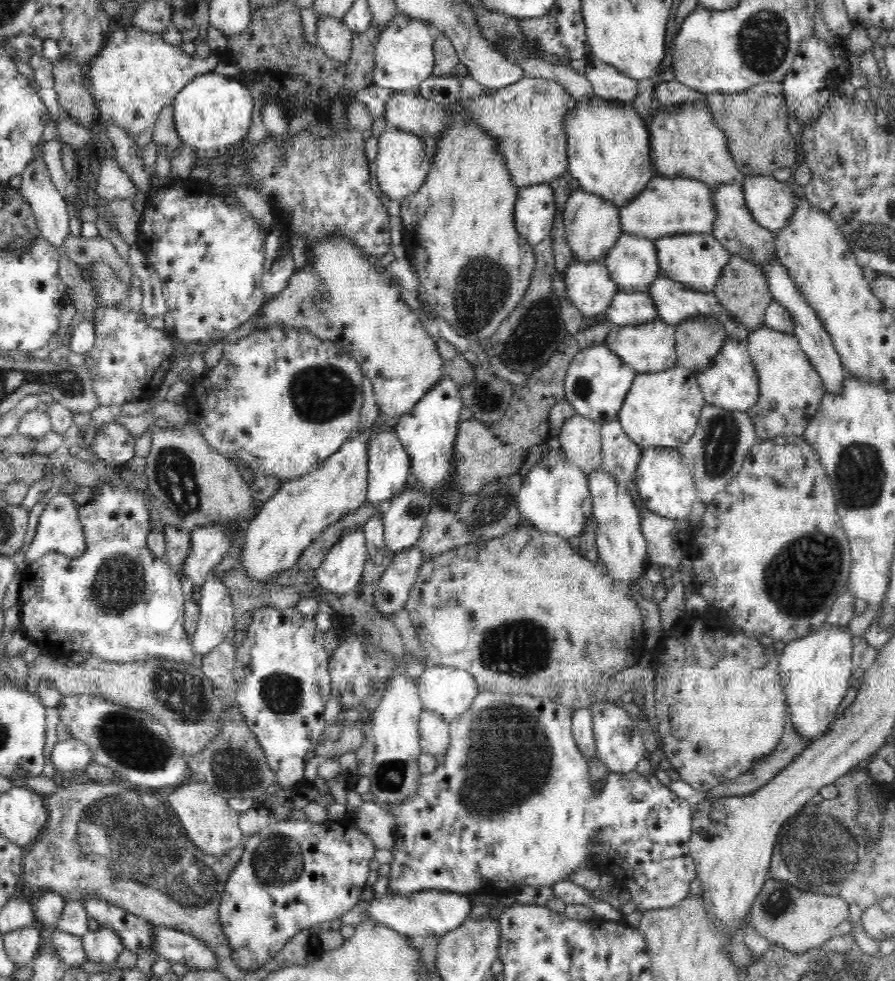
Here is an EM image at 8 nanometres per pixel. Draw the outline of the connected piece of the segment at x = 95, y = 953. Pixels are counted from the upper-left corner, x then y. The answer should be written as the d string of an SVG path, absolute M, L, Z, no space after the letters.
M100 927L98 931L82 936L82 947L88 955L88 960L115 965L118 956L124 950L124 943L116 932Z

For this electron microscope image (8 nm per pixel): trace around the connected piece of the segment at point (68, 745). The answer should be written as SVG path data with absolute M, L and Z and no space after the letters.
M74 737L65 741L57 741L51 752L50 760L55 769L77 772L93 761L91 750L87 744Z

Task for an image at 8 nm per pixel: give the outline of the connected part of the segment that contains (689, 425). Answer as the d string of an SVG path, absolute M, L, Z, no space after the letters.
M675 365L654 373L638 372L622 409L617 416L624 433L642 450L654 448L678 448L695 434L706 402L695 373Z

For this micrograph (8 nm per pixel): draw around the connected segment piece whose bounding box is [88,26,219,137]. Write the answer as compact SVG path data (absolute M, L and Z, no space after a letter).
M119 28L108 38L104 48L90 64L89 91L101 121L112 123L132 136L150 130L160 111L173 104L175 96L200 74L211 72L219 63L212 52L206 58L188 55L162 39L160 33L140 28Z

